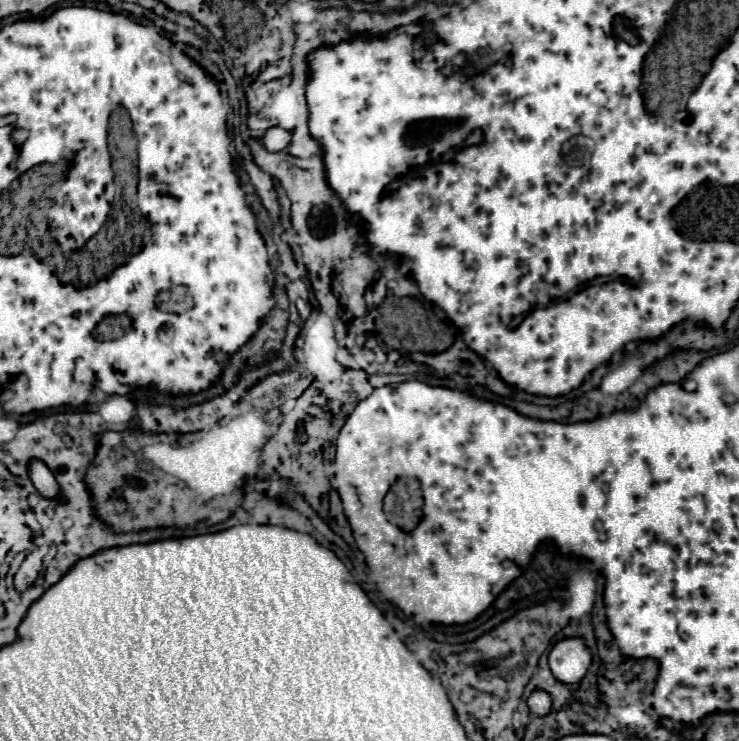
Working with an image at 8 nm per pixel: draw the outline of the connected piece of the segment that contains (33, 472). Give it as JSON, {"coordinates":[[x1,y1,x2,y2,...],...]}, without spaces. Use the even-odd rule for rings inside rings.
{"coordinates":[[38,458,30,460,28,474,30,474,30,480,34,482,34,486,42,492,42,496,56,496,58,494,58,486,54,482,54,474,42,460,38,460]]}

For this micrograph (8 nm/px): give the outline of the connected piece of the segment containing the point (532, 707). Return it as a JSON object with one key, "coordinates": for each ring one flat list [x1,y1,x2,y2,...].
{"coordinates":[[534,690,526,700,528,710,534,712,536,716,546,716,550,712,550,704,552,704,550,694,544,692,544,690]]}

